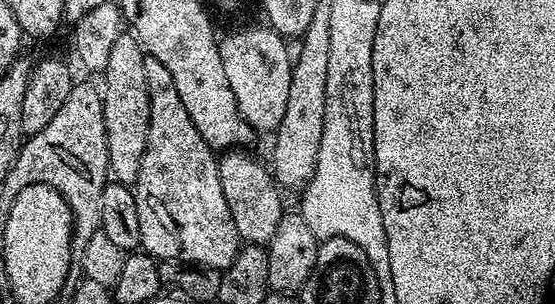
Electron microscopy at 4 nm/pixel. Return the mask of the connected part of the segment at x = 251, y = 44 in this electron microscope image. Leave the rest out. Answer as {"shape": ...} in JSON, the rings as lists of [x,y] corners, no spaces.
{"shape":[[[260,23],[252,29],[239,29],[227,38],[219,41],[221,64],[225,66],[225,75],[229,79],[229,87],[233,87],[233,95],[237,99],[237,107],[241,115],[249,122],[251,128],[260,134],[270,134],[281,123],[285,116],[285,103],[289,103],[289,83],[291,82],[292,54],[287,54],[288,42],[280,37],[274,29]]]}

